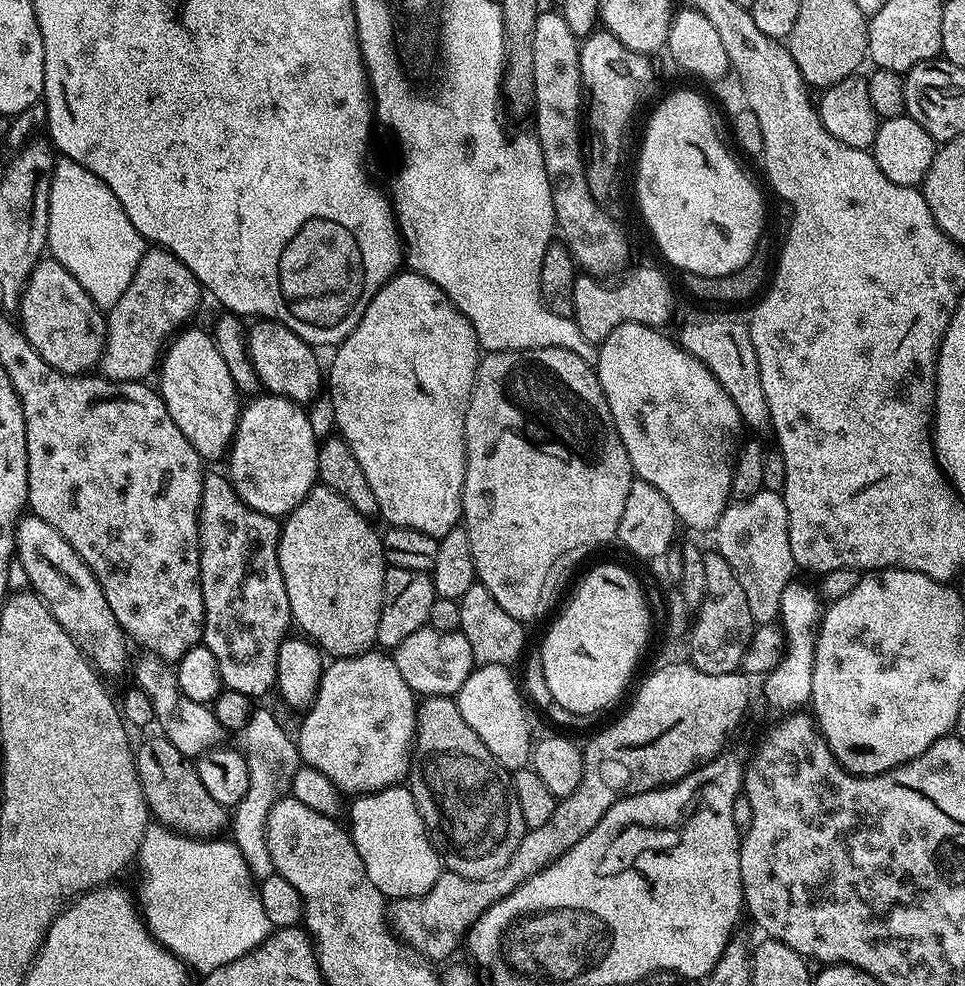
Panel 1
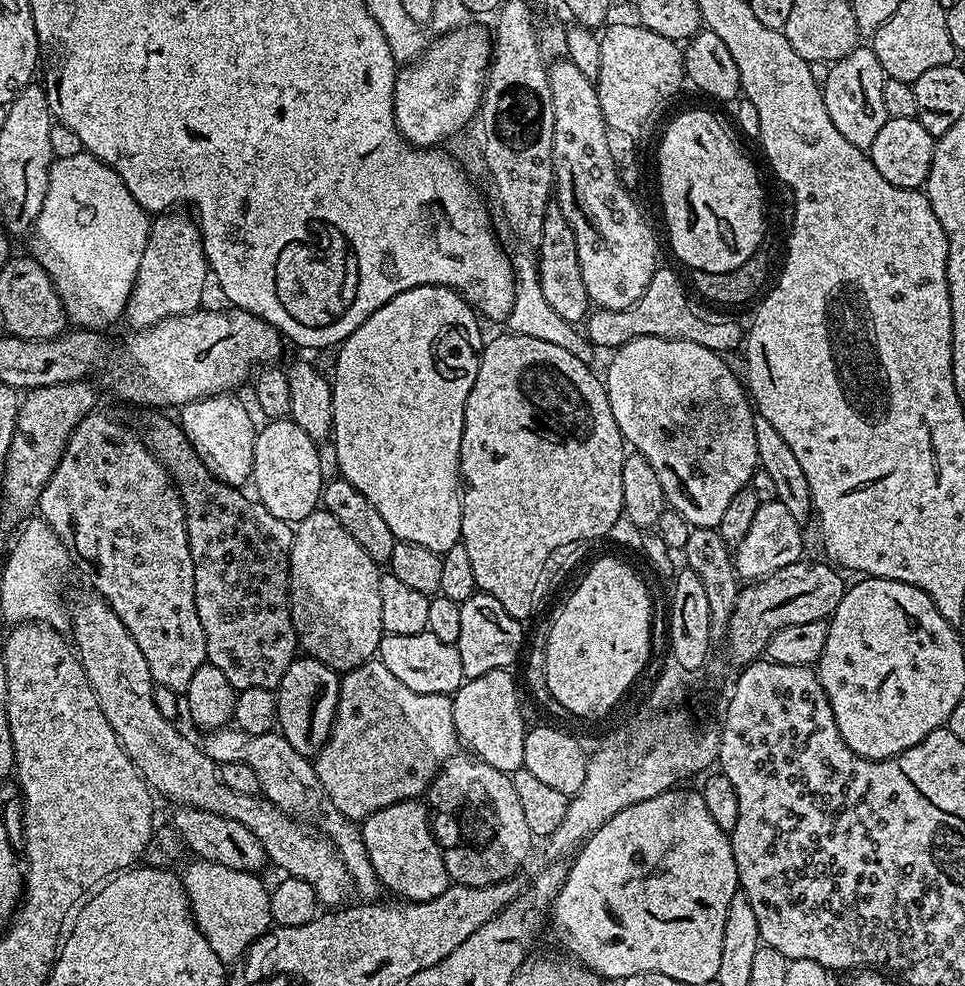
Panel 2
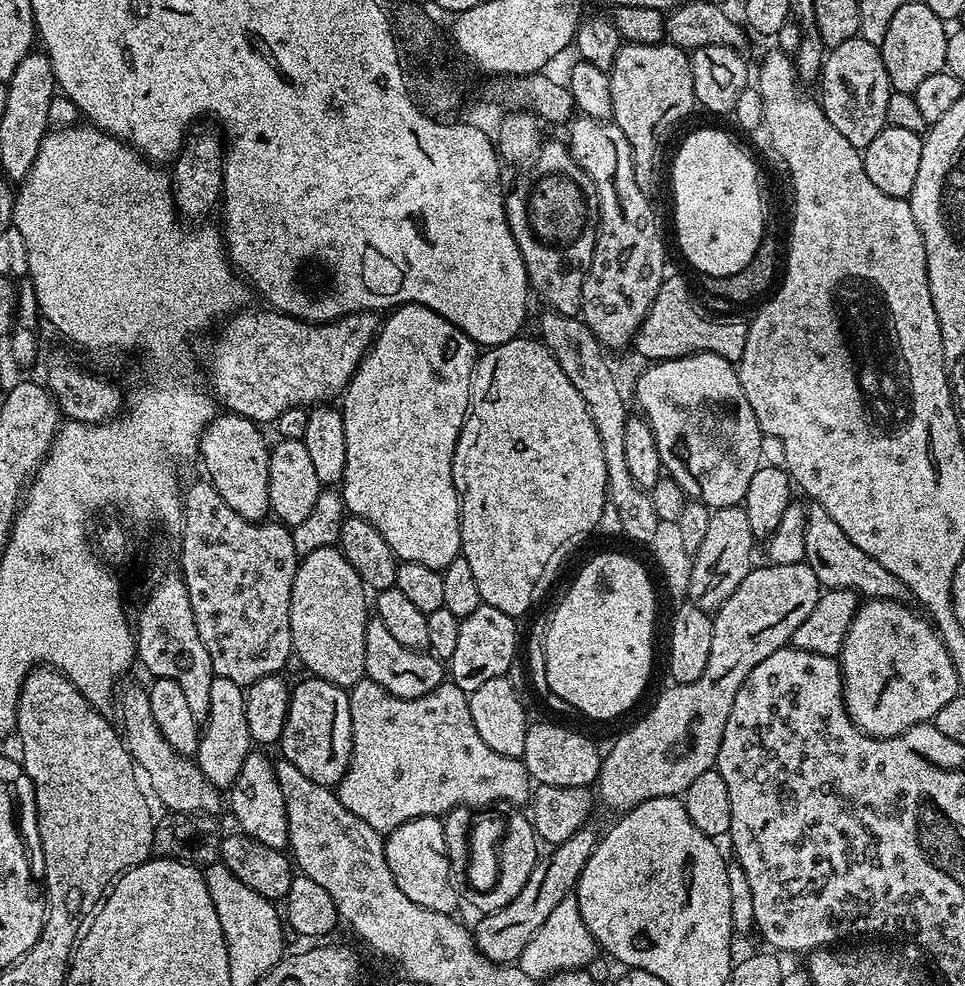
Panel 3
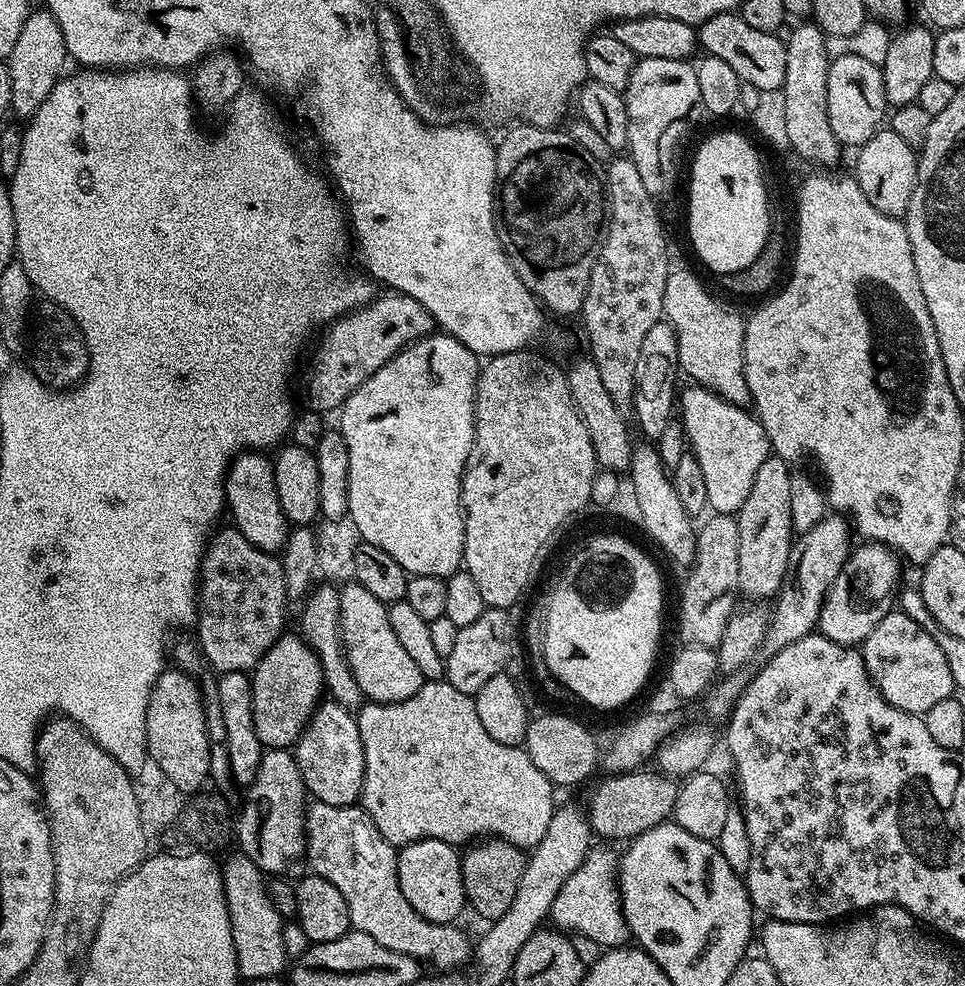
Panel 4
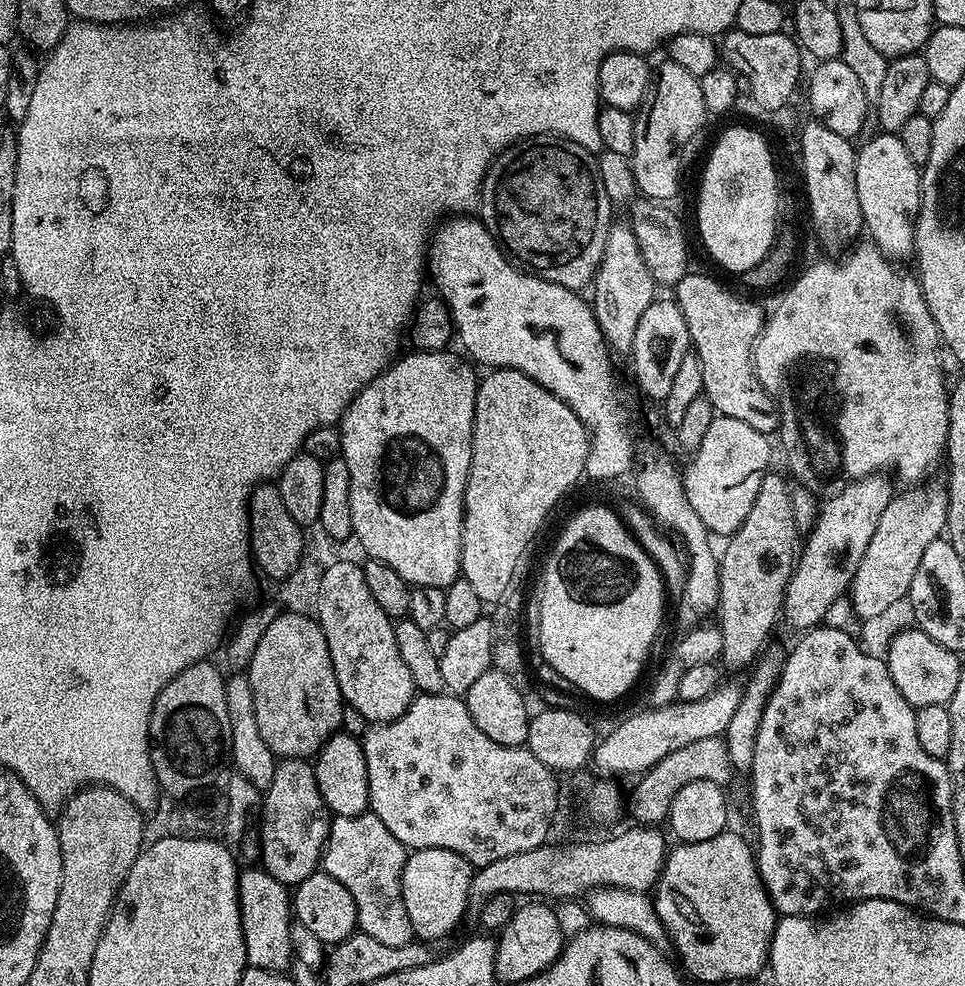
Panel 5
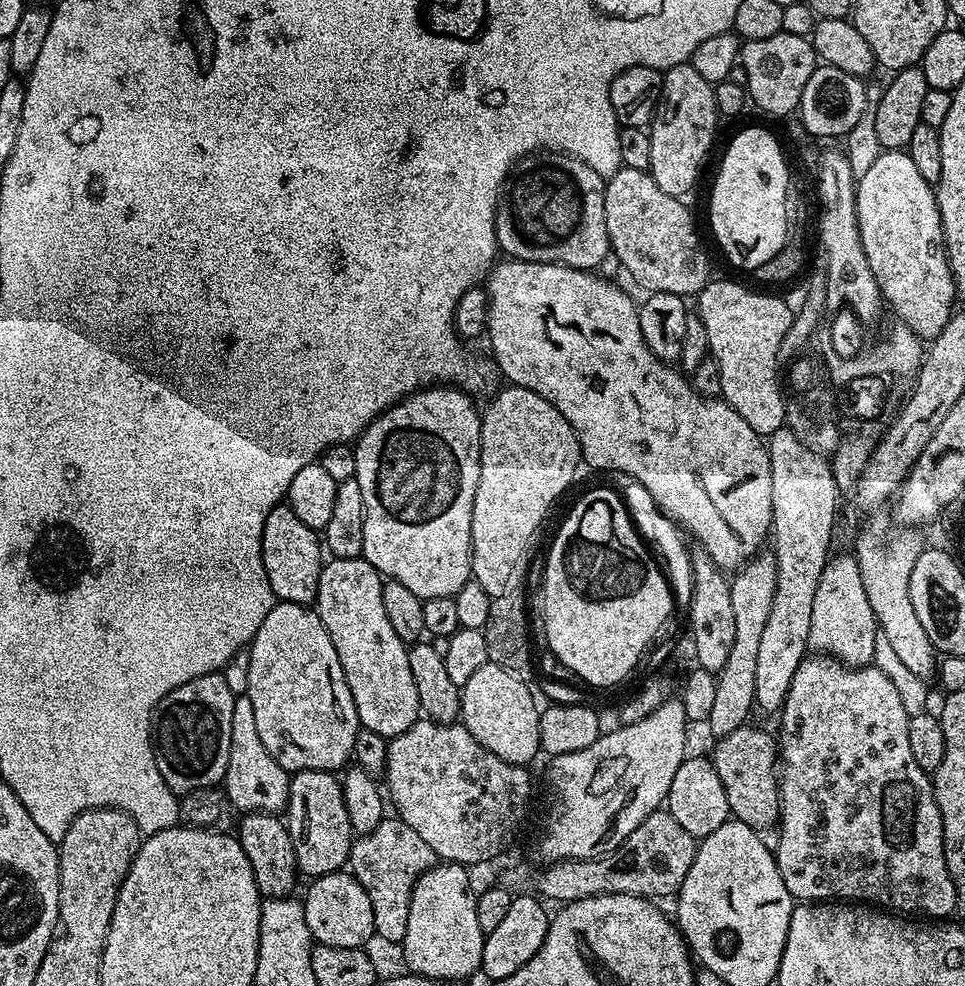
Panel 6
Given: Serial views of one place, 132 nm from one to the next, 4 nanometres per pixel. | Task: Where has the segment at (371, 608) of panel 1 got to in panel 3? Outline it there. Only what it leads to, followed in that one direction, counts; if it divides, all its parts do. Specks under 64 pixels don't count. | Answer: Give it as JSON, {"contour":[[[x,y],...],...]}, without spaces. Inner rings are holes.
{"contour":[[[339,547],[319,548],[297,563],[290,594],[292,650],[311,675],[345,690],[365,679],[369,619],[369,593]]]}

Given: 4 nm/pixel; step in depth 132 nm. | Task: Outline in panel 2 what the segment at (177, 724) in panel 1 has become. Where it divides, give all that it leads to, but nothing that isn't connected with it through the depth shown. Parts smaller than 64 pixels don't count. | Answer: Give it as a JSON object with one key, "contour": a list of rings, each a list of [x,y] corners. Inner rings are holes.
{"contour":[[[225,726],[209,731],[205,736],[208,737],[202,740],[204,753],[217,766],[226,762],[246,762],[246,766],[250,766],[250,770],[258,774],[259,795],[295,819],[311,822],[328,837],[328,841],[338,850],[346,870],[350,870],[352,886],[357,897],[379,897],[376,895],[382,892],[382,885],[370,862],[370,854],[366,854],[360,828],[353,821],[347,820],[329,802],[316,773],[316,765],[309,757],[298,754],[298,750],[294,750],[294,746],[290,746],[290,742],[286,742],[286,738],[276,730],[266,734],[246,734],[235,726]]]}

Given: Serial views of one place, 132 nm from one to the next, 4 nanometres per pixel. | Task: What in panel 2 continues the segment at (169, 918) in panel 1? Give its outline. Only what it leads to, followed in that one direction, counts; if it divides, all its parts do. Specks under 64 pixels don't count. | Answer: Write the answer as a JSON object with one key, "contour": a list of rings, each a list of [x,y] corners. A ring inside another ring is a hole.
{"contour":[[[199,858],[182,872],[184,889],[188,895],[188,905],[192,908],[192,917],[206,938],[210,950],[220,960],[231,962],[247,953],[248,948],[272,924],[270,914],[270,889],[257,873],[234,870],[218,862]]]}

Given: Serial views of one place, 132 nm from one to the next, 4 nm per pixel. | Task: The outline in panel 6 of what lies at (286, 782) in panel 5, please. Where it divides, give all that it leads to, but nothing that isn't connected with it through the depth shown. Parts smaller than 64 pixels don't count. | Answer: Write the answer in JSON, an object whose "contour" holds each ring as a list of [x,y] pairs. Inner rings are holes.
{"contour":[[[302,770],[288,782],[286,809],[288,833],[294,842],[297,869],[308,878],[341,871],[347,865],[354,833],[346,814],[344,785],[339,775],[322,770]]]}

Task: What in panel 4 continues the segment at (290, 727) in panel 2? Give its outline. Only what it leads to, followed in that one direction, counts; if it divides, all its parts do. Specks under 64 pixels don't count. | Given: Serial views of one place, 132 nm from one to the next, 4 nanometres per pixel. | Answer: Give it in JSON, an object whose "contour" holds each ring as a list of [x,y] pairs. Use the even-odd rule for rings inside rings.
{"contour":[[[331,698],[317,704],[316,712],[304,727],[304,733],[294,745],[296,765],[302,774],[304,791],[312,800],[326,802],[326,806],[351,808],[359,801],[362,782],[364,781],[364,751],[362,750],[362,734],[358,734],[358,726],[353,713],[338,706]]]}

